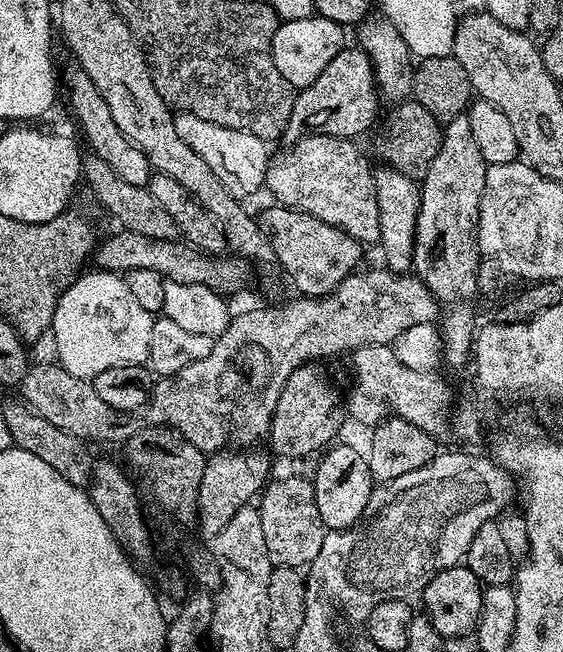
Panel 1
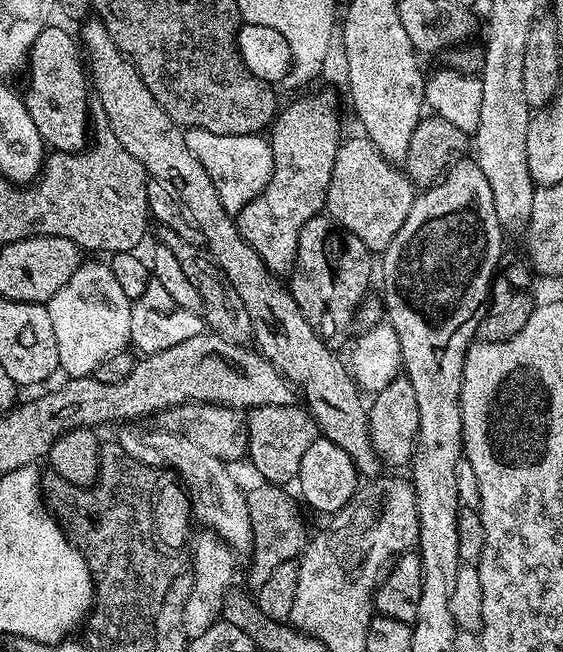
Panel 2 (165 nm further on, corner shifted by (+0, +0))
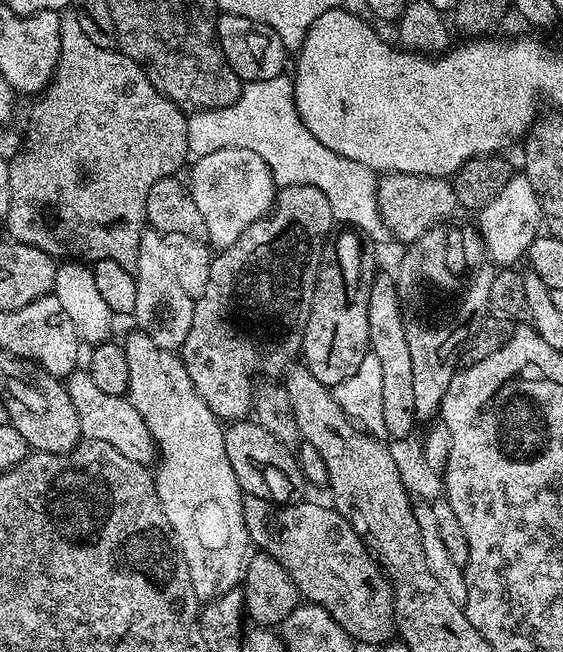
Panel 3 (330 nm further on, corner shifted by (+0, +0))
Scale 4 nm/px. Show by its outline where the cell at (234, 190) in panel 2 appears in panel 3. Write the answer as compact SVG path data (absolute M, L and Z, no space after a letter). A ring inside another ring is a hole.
M241 148L214 150L214 154L195 157L194 163L190 191L206 222L207 243L216 250L234 246L246 226L272 211L278 195L272 172L254 150Z

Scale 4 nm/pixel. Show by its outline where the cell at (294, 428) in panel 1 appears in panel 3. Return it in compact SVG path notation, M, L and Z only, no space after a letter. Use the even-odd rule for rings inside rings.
M245 418L229 423L224 430L224 441L226 458L230 458L230 466L234 466L234 474L247 495L266 498L277 506L303 497L300 495L306 489L306 481L297 453L289 445L278 442L278 438L274 438L274 434L270 434L259 422Z

